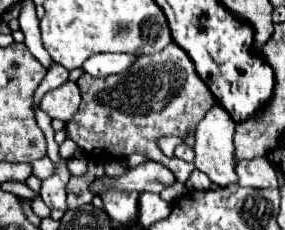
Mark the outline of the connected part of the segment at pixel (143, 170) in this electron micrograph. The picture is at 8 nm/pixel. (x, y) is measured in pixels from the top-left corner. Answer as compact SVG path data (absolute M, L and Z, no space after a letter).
M146 160L140 166L128 170L120 178L110 178L110 176L94 178L90 182L90 190L92 190L92 194L100 194L100 192L110 190L110 188L124 190L124 192L136 190L136 192L160 194L164 188L168 188L174 182L176 182L174 174L164 164L154 162L154 160Z

